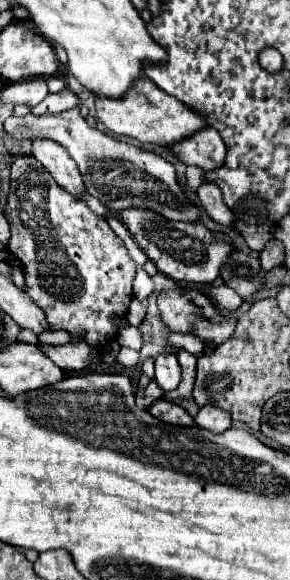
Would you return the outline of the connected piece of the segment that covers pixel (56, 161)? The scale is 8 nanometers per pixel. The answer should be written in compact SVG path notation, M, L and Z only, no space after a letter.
M37 139L33 141L33 157L53 175L57 185L61 185L75 199L85 197L85 183L81 181L81 171L69 153L55 141Z

